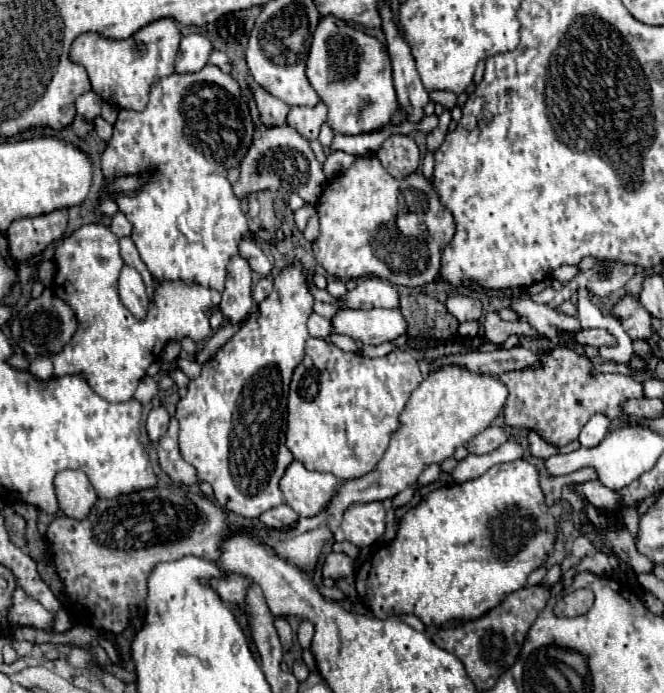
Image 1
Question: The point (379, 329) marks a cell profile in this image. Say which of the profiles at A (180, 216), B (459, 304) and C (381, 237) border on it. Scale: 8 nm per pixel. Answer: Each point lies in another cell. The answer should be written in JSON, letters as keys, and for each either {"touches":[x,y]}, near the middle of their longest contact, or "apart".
{"A":"apart","B":"apart","C":"apart"}

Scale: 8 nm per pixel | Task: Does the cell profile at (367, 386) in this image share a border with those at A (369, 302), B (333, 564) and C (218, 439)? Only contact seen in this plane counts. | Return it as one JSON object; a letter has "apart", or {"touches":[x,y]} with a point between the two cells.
{"A":"apart","B":"apart","C":{"touches":[287,400]}}

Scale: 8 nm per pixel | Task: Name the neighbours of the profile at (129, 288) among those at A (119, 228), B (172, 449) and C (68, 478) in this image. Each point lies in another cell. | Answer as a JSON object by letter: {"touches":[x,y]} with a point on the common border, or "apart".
{"A":"apart","B":"apart","C":"apart"}

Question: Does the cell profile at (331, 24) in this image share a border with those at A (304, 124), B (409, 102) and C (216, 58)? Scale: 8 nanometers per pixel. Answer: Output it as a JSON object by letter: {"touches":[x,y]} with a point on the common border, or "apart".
{"A":{"touches":[327,108]},"B":{"touches":[392,75]},"C":"apart"}

